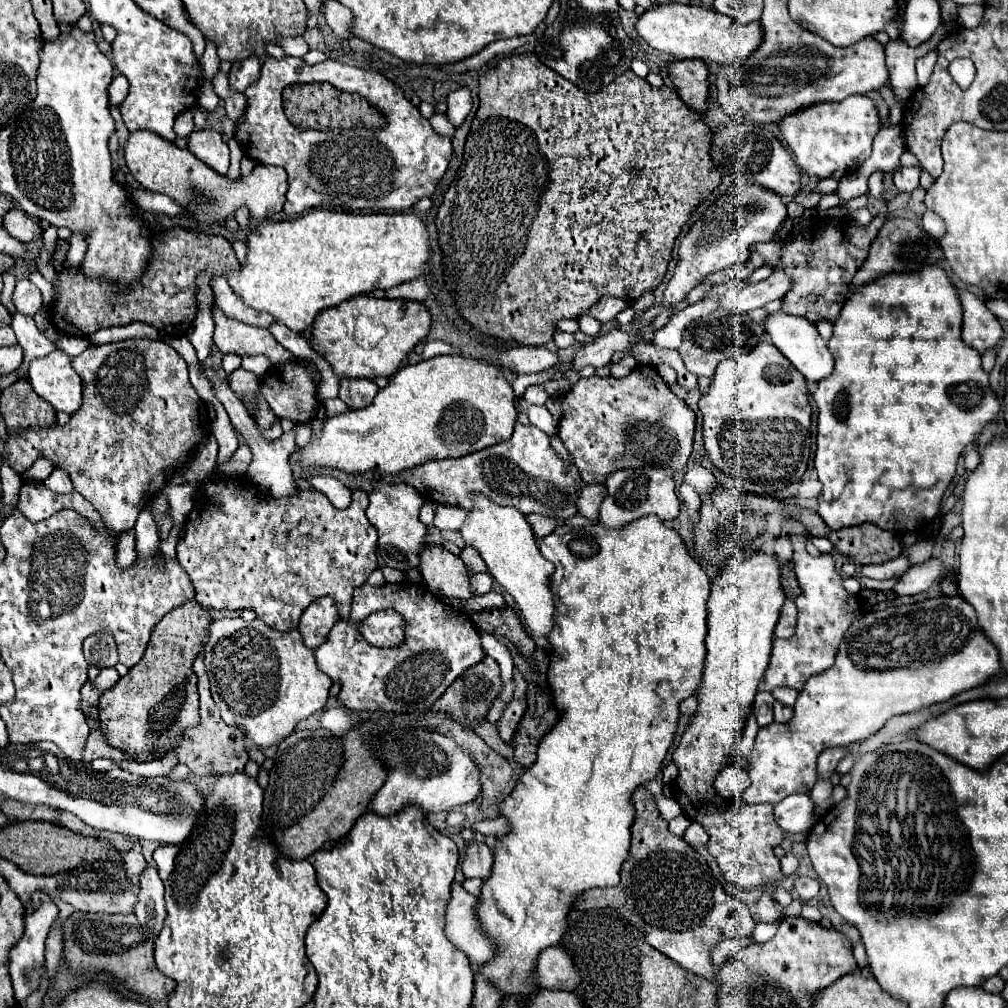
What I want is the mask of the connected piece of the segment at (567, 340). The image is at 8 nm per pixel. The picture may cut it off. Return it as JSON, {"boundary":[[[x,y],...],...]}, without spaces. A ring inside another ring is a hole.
{"boundary":[[[555,332],[553,342],[555,342],[555,346],[557,346],[557,348],[569,348],[569,346],[577,344],[575,336],[573,336],[573,334],[567,334],[567,332]]]}

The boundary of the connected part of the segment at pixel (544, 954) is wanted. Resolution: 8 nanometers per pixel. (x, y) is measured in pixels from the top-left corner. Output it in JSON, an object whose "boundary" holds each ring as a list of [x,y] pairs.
{"boundary":[[[557,946],[541,950],[533,972],[539,988],[573,990],[577,986],[577,970],[573,970],[573,960]]]}

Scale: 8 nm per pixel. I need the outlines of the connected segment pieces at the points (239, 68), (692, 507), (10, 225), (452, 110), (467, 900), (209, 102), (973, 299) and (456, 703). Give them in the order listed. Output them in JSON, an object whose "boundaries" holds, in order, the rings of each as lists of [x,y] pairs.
{"boundaries":[[[[251,54],[249,58],[233,64],[233,68],[229,70],[229,82],[233,90],[243,92],[253,80],[259,78],[259,74],[261,74],[261,62],[255,54]]],[[[683,482],[681,486],[679,486],[679,496],[681,496],[681,500],[685,502],[685,506],[687,506],[687,510],[689,510],[689,518],[691,520],[695,520],[695,516],[697,516],[697,508],[699,508],[699,494],[687,484],[687,482]]],[[[13,208],[13,210],[9,210],[5,216],[3,216],[3,228],[13,236],[13,238],[17,238],[17,240],[21,240],[21,242],[31,242],[31,240],[35,240],[35,238],[39,238],[41,234],[43,234],[43,228],[37,224],[37,222],[33,222],[33,218],[29,218],[29,216],[25,216],[21,210],[17,210],[17,208]]],[[[459,88],[459,90],[451,92],[447,96],[447,118],[449,118],[449,122],[455,128],[459,128],[463,124],[463,120],[467,118],[467,114],[471,112],[471,106],[473,106],[473,102],[471,102],[471,94],[467,88]]],[[[459,882],[451,886],[451,902],[447,906],[447,938],[467,954],[473,966],[491,962],[497,954],[497,944],[481,928],[477,918],[477,898],[463,890]]],[[[205,80],[203,88],[201,88],[201,92],[199,92],[197,102],[199,102],[199,106],[205,108],[207,112],[213,112],[213,110],[219,106],[219,98],[217,98],[217,94],[213,92],[213,86],[209,86],[209,80]]],[[[961,292],[959,298],[963,304],[963,342],[979,354],[995,350],[1003,336],[997,316],[971,292]]],[[[485,656],[479,664],[465,670],[433,704],[433,712],[447,712],[453,718],[483,718],[491,702],[501,692],[499,666]]]]}

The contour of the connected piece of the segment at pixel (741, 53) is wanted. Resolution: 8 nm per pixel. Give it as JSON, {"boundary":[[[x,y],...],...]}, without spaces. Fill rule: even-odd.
{"boundary":[[[665,4],[655,6],[651,12],[645,12],[637,24],[637,32],[641,38],[649,42],[649,46],[671,54],[677,60],[711,60],[719,66],[735,64],[737,60],[749,58],[763,42],[763,28],[759,22],[739,24],[729,16],[721,16],[715,10],[701,6],[685,6],[685,4]]]}

